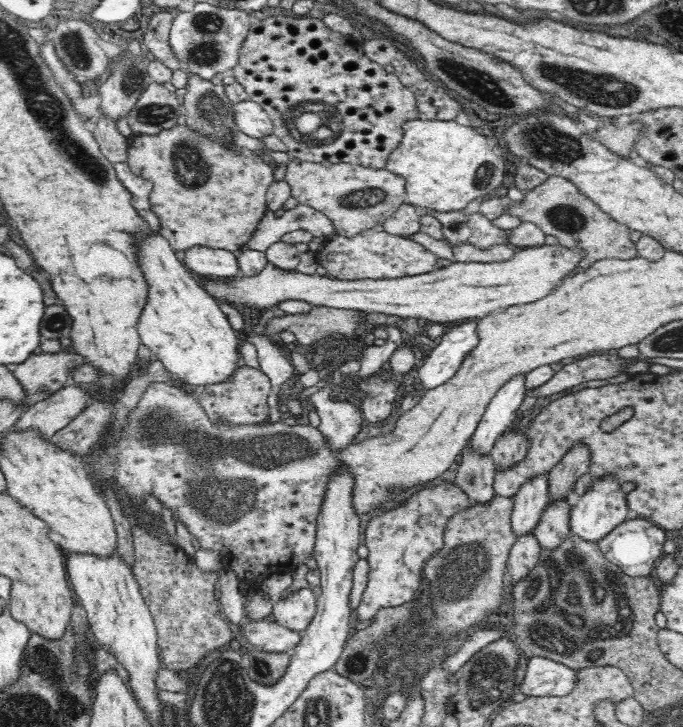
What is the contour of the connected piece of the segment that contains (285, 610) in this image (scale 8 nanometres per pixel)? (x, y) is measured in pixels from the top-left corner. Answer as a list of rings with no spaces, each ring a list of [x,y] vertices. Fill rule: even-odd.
[[[303,588],[273,604],[272,620],[286,628],[303,631],[314,618],[317,597],[311,589]]]

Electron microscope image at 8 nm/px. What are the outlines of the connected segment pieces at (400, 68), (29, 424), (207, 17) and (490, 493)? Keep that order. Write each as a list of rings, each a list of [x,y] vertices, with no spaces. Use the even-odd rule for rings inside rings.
[[[388,38],[367,40],[363,44],[363,51],[370,60],[389,69],[393,75],[397,76],[400,83],[404,84],[404,87],[412,92],[415,98],[418,119],[455,119],[459,112],[462,112],[462,104],[456,98],[452,98],[442,86],[438,86],[430,78],[426,78],[424,72],[421,71],[421,67],[418,68],[418,65],[410,57],[398,49],[396,45],[393,45],[392,40],[388,40]]]
[[[66,384],[47,400],[38,402],[25,411],[18,422],[13,425],[14,430],[38,428],[45,438],[50,439],[88,406],[88,400],[90,396],[86,394],[83,386]]]
[[[197,3],[190,12],[176,14],[169,32],[170,45],[184,71],[198,74],[201,78],[212,78],[218,72],[227,74],[238,62],[239,48],[251,21],[246,11]]]
[[[469,439],[461,455],[463,459],[454,482],[464,490],[472,505],[480,507],[491,504],[494,498],[493,476],[496,469],[491,454],[481,454],[471,446]]]

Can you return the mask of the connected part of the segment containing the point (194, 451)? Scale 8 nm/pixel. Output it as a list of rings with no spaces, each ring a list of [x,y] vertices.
[[[152,382],[148,384],[148,390],[143,392],[144,396],[140,398],[138,407],[131,413],[131,421],[123,433],[123,438],[120,443],[114,443],[114,440],[108,438],[105,445],[95,447],[91,454],[82,457],[83,464],[89,470],[92,480],[95,479],[99,484],[104,484],[110,481],[112,486],[119,484],[126,490],[126,494],[144,498],[145,494],[154,494],[158,497],[162,504],[168,505],[172,509],[174,519],[181,520],[184,523],[190,534],[193,536],[195,544],[200,544],[202,547],[214,549],[218,555],[222,556],[224,566],[230,570],[234,570],[238,574],[238,580],[242,584],[244,593],[249,593],[250,589],[255,589],[256,584],[262,584],[263,577],[268,573],[278,571],[286,572],[304,562],[304,555],[313,551],[315,524],[320,514],[320,502],[324,498],[324,490],[326,490],[326,480],[330,476],[330,472],[334,470],[334,458],[326,448],[324,448],[324,437],[320,435],[318,428],[312,428],[310,425],[297,425],[288,427],[283,421],[278,421],[274,416],[271,420],[261,424],[252,424],[252,426],[216,426],[206,413],[202,411],[202,407],[198,405],[198,401],[192,394],[180,391],[180,388],[174,387],[170,383]]]

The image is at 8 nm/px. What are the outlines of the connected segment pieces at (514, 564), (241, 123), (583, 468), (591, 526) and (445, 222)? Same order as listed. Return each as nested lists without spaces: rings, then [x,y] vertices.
[[[533,530],[526,531],[516,537],[514,544],[510,547],[506,566],[511,577],[514,577],[514,582],[524,578],[528,571],[536,566],[540,553],[540,541],[536,539]]]
[[[246,99],[231,105],[238,130],[258,139],[272,133],[273,122],[260,104]]]
[[[576,442],[566,454],[549,470],[550,502],[560,497],[571,496],[576,479],[590,473],[591,449],[584,442]]]
[[[604,473],[594,477],[584,494],[581,494],[576,502],[572,502],[570,528],[571,532],[590,541],[602,538],[612,527],[626,520],[628,514],[628,493],[622,491],[622,481],[616,477],[616,473]]]
[[[434,211],[432,215],[442,222],[444,238],[450,241],[450,245],[471,242],[480,248],[488,248],[492,244],[506,244],[505,236],[510,232],[492,226],[490,220],[477,212],[461,214],[458,211]]]

